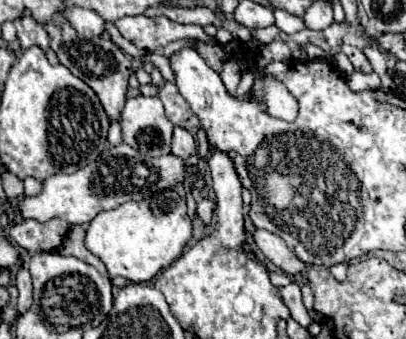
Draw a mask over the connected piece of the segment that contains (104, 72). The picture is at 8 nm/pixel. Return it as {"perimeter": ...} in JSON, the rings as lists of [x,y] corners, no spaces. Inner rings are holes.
{"perimeter":[[[64,21],[62,23],[62,45],[56,51],[56,55],[58,55],[58,61],[64,67],[68,67],[74,75],[78,75],[84,83],[88,83],[94,89],[94,93],[98,95],[100,103],[104,105],[108,117],[112,121],[116,121],[122,113],[122,107],[124,107],[124,101],[126,101],[128,77],[132,73],[132,63],[120,51],[120,47],[106,35],[86,41],[82,37],[78,37],[78,33],[74,31],[74,27],[68,21]]]}

